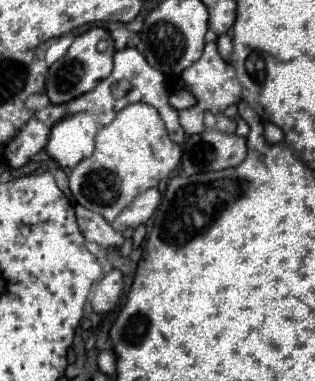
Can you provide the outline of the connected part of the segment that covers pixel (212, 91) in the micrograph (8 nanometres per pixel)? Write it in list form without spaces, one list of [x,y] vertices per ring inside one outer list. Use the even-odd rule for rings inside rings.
[[[209,42],[209,44],[205,46],[203,56],[201,56],[195,64],[191,64],[187,70],[183,70],[181,76],[183,76],[183,82],[185,82],[187,90],[197,98],[195,106],[191,106],[191,108],[179,112],[181,126],[183,126],[183,130],[185,130],[187,134],[199,134],[199,132],[203,130],[203,114],[205,114],[205,112],[219,114],[219,112],[223,112],[227,106],[237,104],[237,102],[241,100],[241,92],[243,92],[243,90],[241,90],[241,84],[239,84],[239,80],[237,80],[237,76],[235,76],[235,68],[233,68],[231,64],[227,64],[227,62],[221,58],[221,54],[219,54],[215,42]]]

